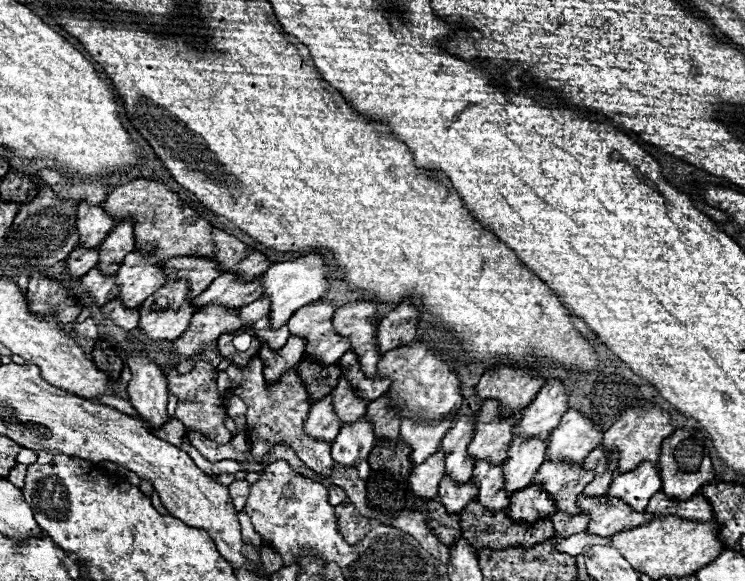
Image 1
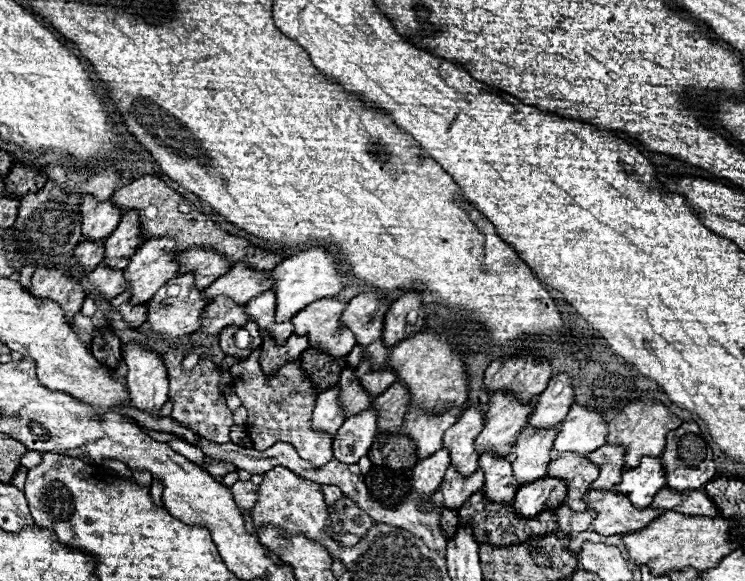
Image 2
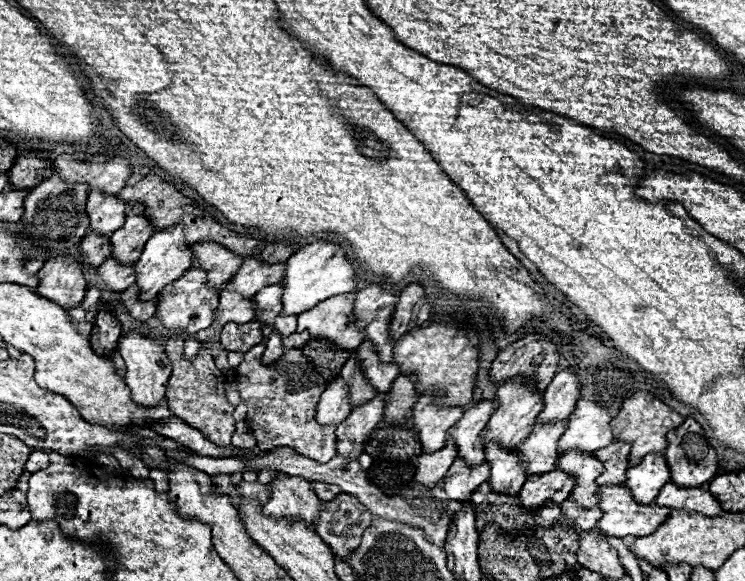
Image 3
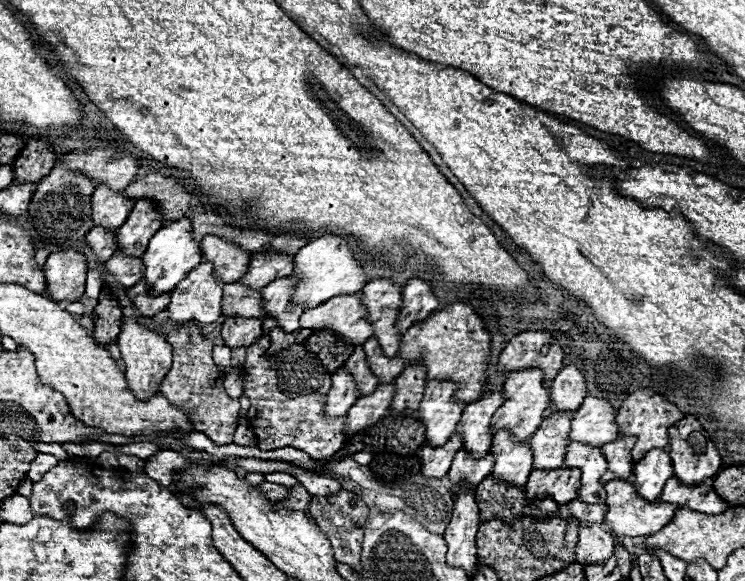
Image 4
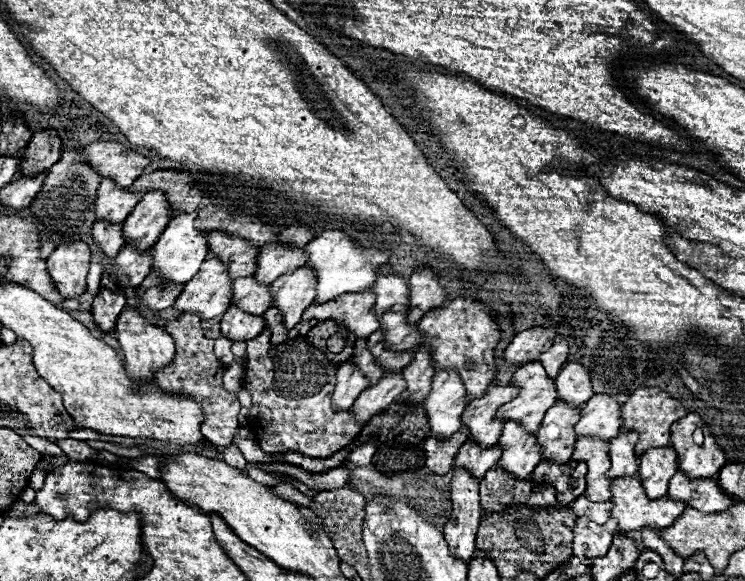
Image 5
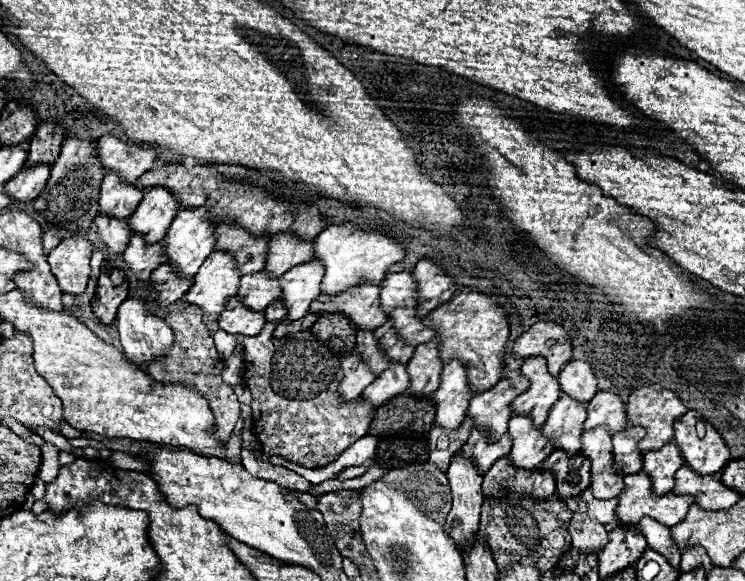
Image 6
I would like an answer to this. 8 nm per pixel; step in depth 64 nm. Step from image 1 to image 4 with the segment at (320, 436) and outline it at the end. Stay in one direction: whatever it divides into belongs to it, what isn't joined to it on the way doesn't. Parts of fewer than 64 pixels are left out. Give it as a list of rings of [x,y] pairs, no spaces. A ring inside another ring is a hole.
[[[344,366],[338,368],[332,376],[332,390],[326,396],[326,408],[324,408],[326,416],[328,418],[346,416],[350,406],[356,402],[356,398],[358,398],[356,380]]]

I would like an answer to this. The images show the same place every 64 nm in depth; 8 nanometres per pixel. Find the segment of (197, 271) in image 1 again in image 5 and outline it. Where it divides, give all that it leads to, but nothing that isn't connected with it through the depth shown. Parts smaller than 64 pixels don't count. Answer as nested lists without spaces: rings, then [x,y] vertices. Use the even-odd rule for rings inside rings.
[[[210,232],[208,246],[212,256],[218,256],[222,262],[226,262],[232,278],[254,276],[260,248],[248,244],[248,240],[240,240],[240,236],[228,236],[226,232]]]

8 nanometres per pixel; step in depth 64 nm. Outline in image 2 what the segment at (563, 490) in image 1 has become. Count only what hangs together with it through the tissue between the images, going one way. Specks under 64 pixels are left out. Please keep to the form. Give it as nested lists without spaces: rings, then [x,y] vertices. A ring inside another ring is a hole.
[[[568,452],[568,454],[562,454],[560,458],[552,460],[552,464],[548,466],[548,474],[562,478],[568,484],[566,504],[572,510],[584,512],[588,508],[588,504],[584,504],[582,498],[590,490],[592,480],[596,480],[600,474],[600,468],[596,464],[592,464],[584,456],[576,456],[574,452]]]

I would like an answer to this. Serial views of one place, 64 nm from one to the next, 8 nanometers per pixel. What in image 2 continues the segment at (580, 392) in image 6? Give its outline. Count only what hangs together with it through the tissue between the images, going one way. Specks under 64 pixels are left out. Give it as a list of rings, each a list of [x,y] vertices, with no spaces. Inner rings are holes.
[[[566,372],[554,376],[548,382],[548,388],[538,396],[534,414],[528,424],[534,428],[552,428],[568,416],[570,406],[574,404],[574,388]]]

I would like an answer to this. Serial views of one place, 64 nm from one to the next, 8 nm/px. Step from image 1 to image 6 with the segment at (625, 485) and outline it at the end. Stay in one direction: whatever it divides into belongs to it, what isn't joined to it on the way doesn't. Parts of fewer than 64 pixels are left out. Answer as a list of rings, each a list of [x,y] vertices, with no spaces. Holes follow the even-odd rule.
[[[668,442],[660,450],[652,450],[644,454],[644,472],[652,478],[652,488],[656,494],[668,494],[672,492],[676,480],[676,472],[684,466],[684,456],[680,456],[680,450]]]

